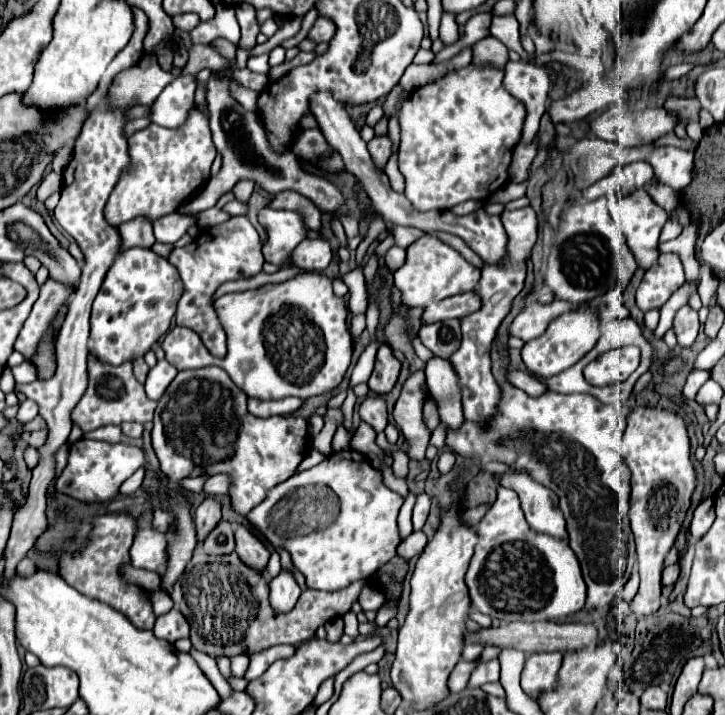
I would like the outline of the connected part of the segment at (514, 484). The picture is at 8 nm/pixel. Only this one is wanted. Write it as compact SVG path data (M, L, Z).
M516 472L499 474L499 485L515 490L521 498L521 508L529 526L537 532L567 538L565 518L559 510L559 498L555 492L531 480L529 475Z

